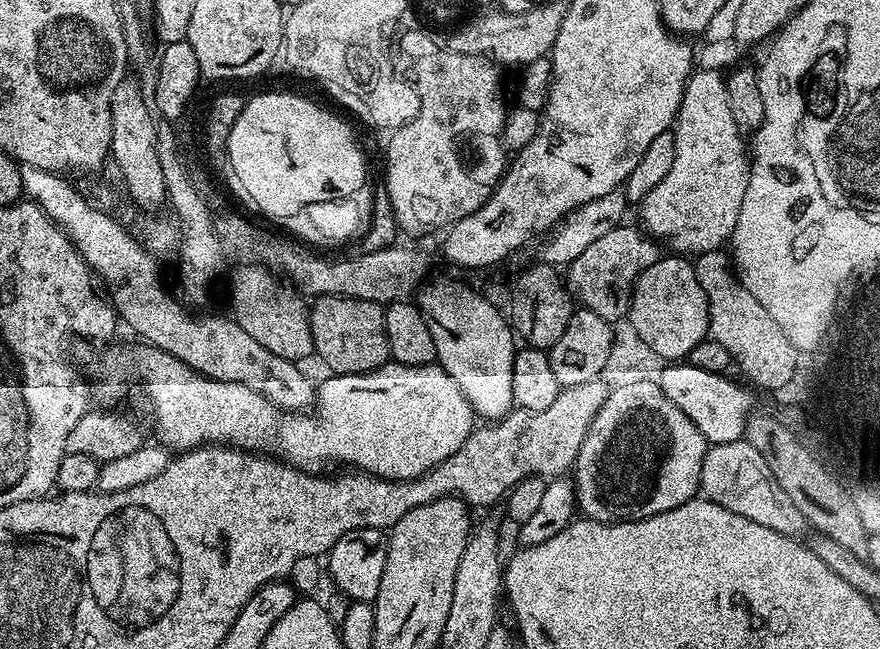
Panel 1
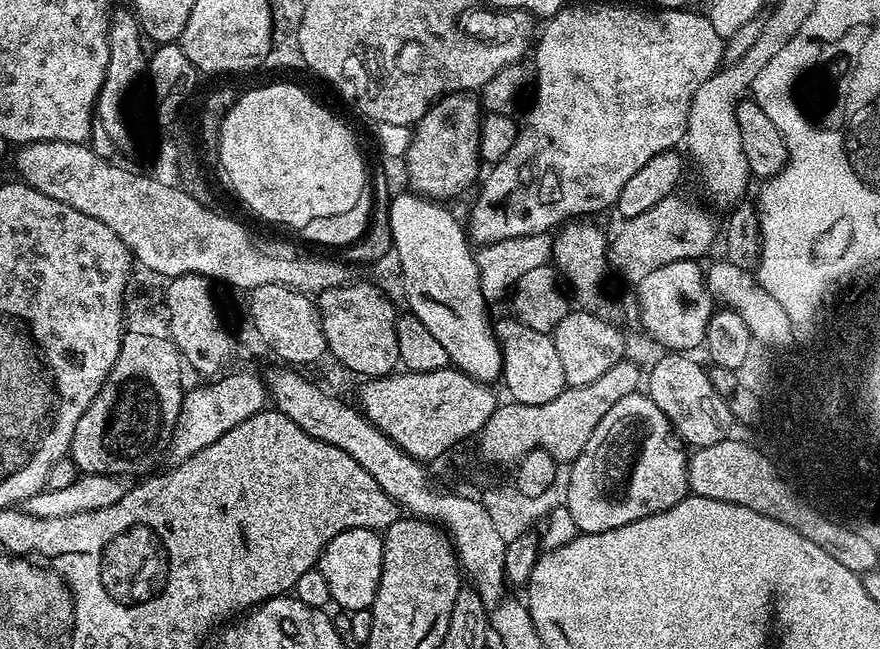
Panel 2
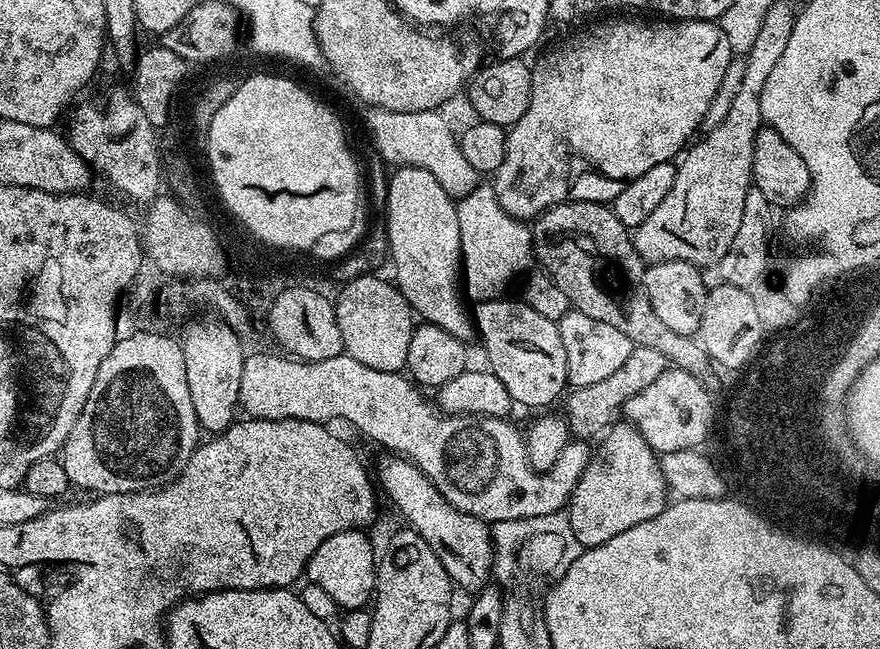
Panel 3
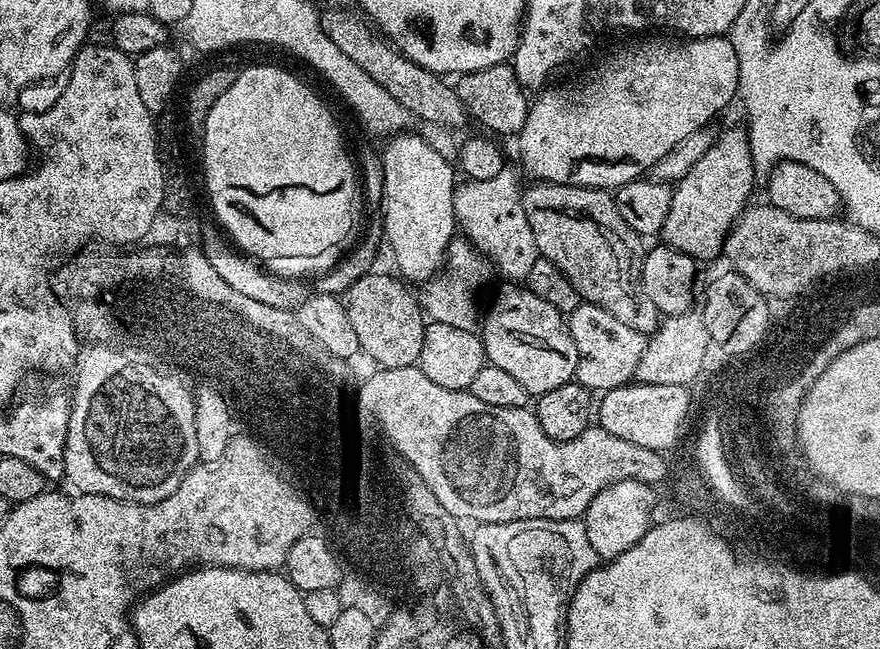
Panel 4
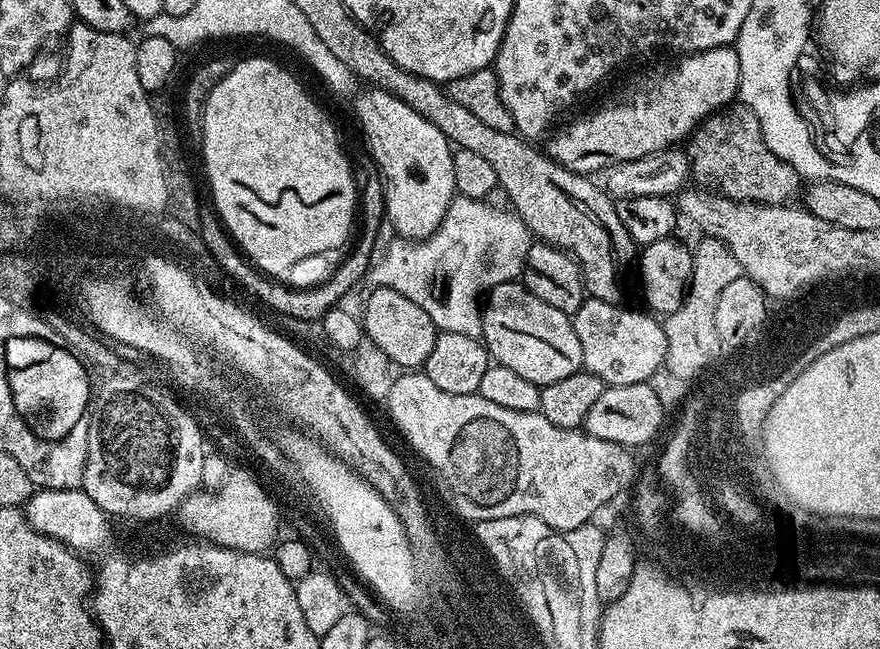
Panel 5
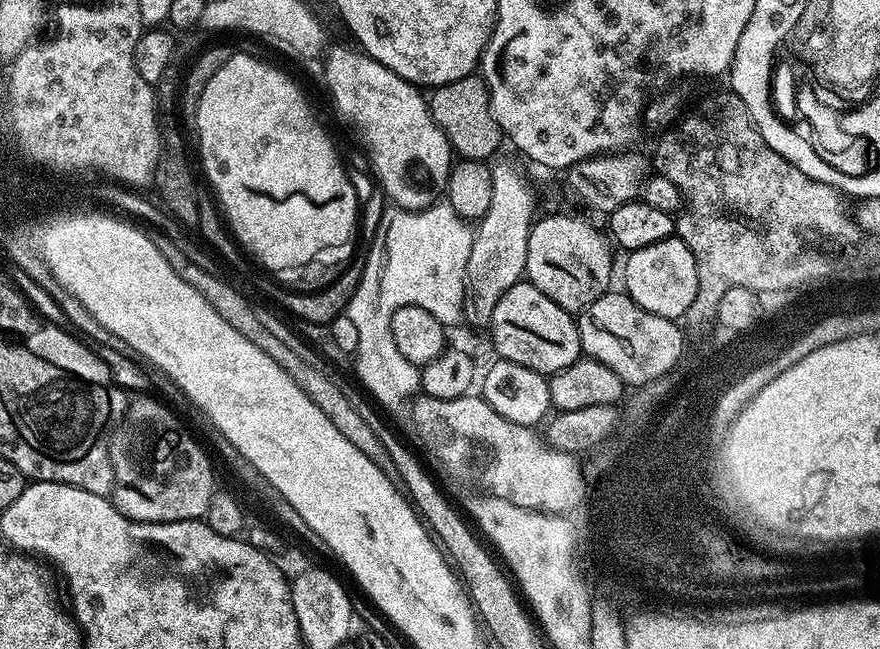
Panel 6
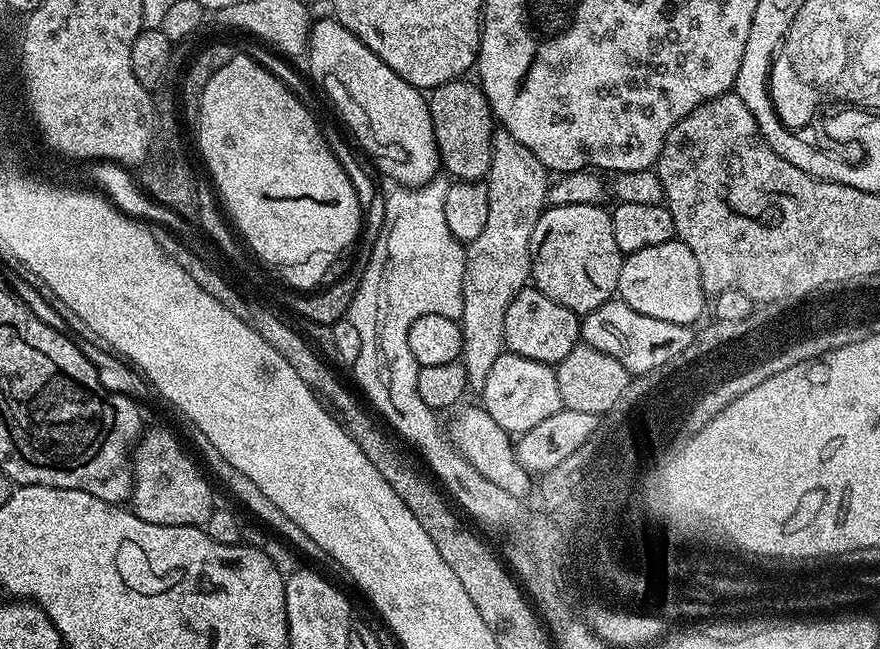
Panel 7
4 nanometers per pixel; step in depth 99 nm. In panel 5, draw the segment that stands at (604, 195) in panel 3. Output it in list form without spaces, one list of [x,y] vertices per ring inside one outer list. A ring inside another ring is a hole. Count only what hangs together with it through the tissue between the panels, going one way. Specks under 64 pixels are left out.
[[[735,47],[680,54],[673,60],[676,61],[669,68],[642,77],[625,94],[624,100],[566,125],[561,132],[553,131],[552,141],[546,147],[547,155],[572,172],[600,174],[614,164],[630,162],[687,141],[710,113],[727,108],[737,99],[740,63]]]

